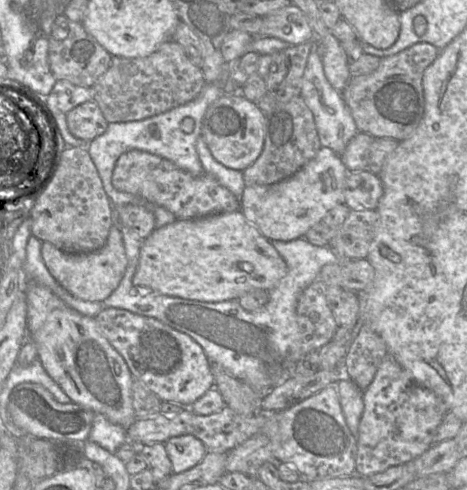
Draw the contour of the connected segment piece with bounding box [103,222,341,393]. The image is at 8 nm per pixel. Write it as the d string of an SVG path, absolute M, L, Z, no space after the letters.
M121 222L118 224L118 229L122 233L127 267L118 287L103 301L105 307L125 309L138 315L152 317L180 332L186 333L203 348L210 362L220 364L232 376L245 382L258 393L269 393L285 377L291 375L290 372L285 372L285 359L298 331L296 308L299 296L307 286L319 278L321 268L324 265L335 263L341 259L329 246L313 245L304 237L290 241L272 240L273 246L287 265L287 273L277 286L269 291L269 300L262 308L256 311L247 311L242 308L238 299L204 302L168 296L145 290L144 287L136 287L133 284L133 277L138 266L143 239Z

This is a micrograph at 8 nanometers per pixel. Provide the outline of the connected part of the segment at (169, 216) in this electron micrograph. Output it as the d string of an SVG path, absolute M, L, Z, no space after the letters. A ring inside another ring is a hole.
M206 83L201 92L193 100L143 120L109 123L106 131L102 135L89 142L88 152L97 168L104 190L111 204L115 206L125 204L144 206L149 211L153 212L155 216L155 228L161 228L174 222L176 220L175 215L167 209L155 205L141 196L115 189L112 184L114 167L118 158L123 153L130 150L141 150L165 158L194 176L204 174L205 172L196 150L196 141L201 136L202 120L208 106L221 95L222 89L219 85ZM185 118L192 118L194 121L194 129L190 133L185 133L181 129L181 122Z

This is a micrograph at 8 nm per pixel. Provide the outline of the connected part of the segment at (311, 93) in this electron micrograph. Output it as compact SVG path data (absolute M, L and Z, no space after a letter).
M315 33L310 42L312 42L312 49L303 74L300 97L303 98L313 113L321 146L328 147L340 155L345 150L349 141L358 133L358 128L341 93L332 87L324 74L323 61L317 53L315 46L316 43L321 41Z

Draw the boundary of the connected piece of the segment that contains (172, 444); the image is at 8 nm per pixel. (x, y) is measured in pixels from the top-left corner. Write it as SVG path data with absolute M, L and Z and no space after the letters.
M181 435L165 442L173 473L181 473L199 464L208 452L205 445L192 435Z

